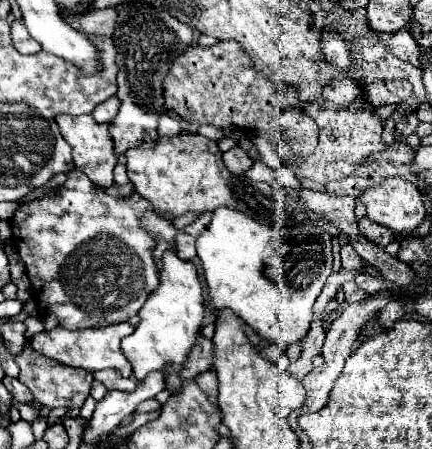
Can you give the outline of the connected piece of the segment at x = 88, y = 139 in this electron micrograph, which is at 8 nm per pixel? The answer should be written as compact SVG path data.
M61 114L61 116L57 116L57 126L59 126L65 142L73 148L75 166L83 174L87 174L95 186L99 186L99 188L111 186L113 184L113 168L119 162L119 158L115 156L115 144L109 134L109 124L97 124L91 114L81 114L81 116Z

